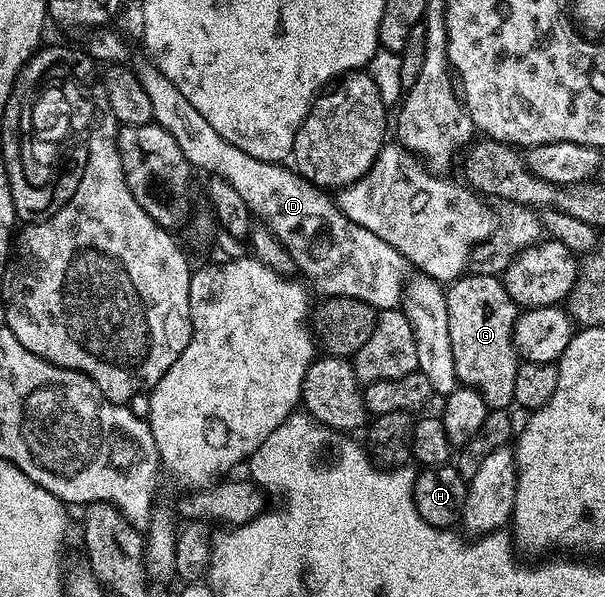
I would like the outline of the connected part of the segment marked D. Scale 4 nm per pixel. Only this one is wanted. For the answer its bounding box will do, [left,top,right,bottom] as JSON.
[134,66,410,312]

